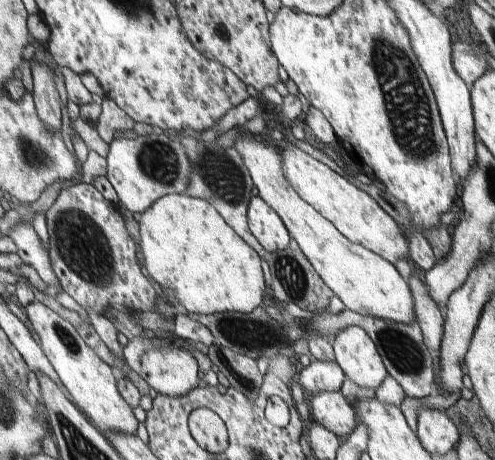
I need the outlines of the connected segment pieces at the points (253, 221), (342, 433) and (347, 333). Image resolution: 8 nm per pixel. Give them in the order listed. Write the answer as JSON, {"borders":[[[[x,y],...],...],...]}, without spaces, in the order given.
{"borders":[[[[258,194],[250,199],[247,219],[252,234],[266,252],[278,252],[291,244],[291,233],[286,230],[287,225],[279,217],[279,213]]],[[[341,391],[321,392],[311,396],[313,418],[323,427],[344,439],[358,426],[358,414]]],[[[346,327],[332,346],[338,364],[354,384],[376,390],[389,375],[380,350],[362,327]]]]}

